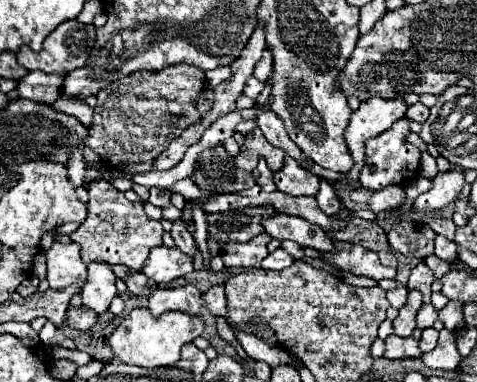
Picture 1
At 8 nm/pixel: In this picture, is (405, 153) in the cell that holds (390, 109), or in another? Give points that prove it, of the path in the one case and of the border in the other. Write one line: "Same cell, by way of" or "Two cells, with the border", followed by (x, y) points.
Two cells, with the border (361, 187), (359, 175), (360, 170), (364, 167), (364, 142), (383, 134), (386, 130), (392, 128), (398, 120), (406, 117)

